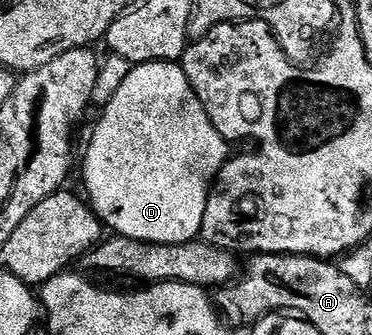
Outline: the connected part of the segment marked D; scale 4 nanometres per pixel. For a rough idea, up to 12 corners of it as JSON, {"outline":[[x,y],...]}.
{"outline":[[135,65],[84,156],[117,236],[189,244],[230,158],[183,67]]}

